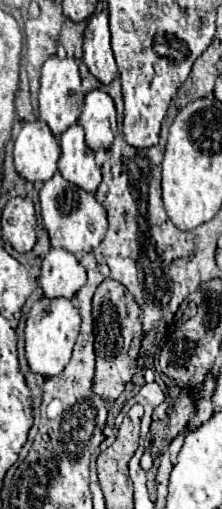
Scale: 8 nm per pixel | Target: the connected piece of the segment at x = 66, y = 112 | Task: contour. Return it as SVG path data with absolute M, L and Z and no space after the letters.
M52 56L44 62L38 104L40 104L40 120L44 120L50 126L54 136L60 136L72 124L78 122L78 116L82 112L82 104L84 104L84 94L80 90L80 72L78 72L74 58L60 60L58 56Z

